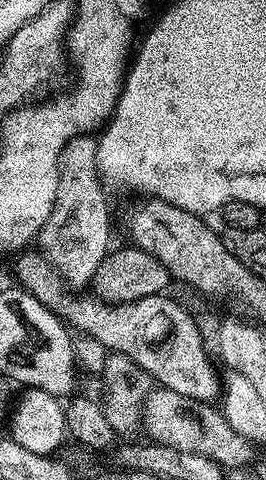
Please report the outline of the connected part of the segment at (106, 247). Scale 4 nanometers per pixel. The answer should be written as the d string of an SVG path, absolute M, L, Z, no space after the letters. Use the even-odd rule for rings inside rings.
M93 136L73 137L58 159L56 203L52 215L44 223L36 238L37 248L71 290L82 289L93 282L96 267L111 252L110 207L106 203L104 183L98 175L96 151L98 142Z

